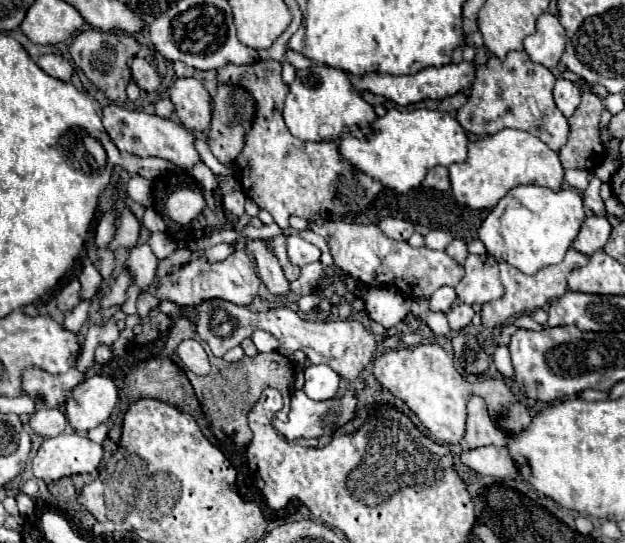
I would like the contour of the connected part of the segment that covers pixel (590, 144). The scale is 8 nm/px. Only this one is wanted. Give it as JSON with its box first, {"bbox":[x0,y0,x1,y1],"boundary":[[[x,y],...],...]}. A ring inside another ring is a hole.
{"bbox":[558,92,606,170],"boundary":[[[592,92],[582,94],[580,106],[568,118],[570,124],[568,142],[558,152],[564,170],[568,168],[592,170],[606,158],[606,150],[598,140],[598,124],[602,110],[604,110],[602,100],[596,94]]]}

